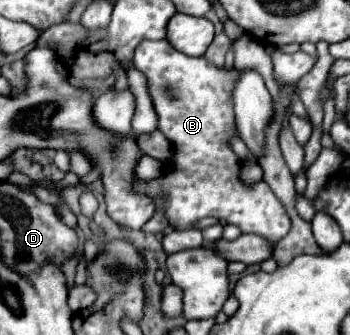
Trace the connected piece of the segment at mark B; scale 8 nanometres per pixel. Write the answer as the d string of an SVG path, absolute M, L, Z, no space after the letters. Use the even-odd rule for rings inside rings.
M166 38L140 42L134 50L134 66L148 76L150 94L158 114L158 130L174 146L174 158L160 178L138 182L136 186L154 196L156 206L164 208L168 222L178 230L192 228L196 220L214 216L240 226L246 234L258 234L270 244L280 242L290 232L290 216L286 214L286 208L266 182L250 188L240 182L240 160L228 148L228 138L236 130L230 100L236 70L224 72L204 58L180 54ZM162 190L168 192L166 204L160 202Z

